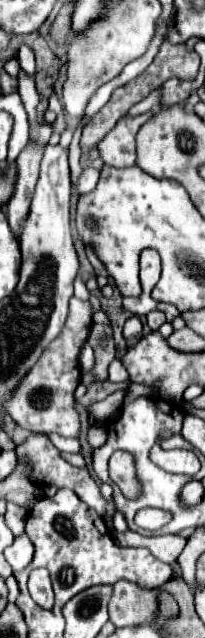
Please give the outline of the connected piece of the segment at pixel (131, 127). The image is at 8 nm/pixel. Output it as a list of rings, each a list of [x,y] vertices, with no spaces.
[[[152,112],[140,116],[126,116],[118,120],[118,124],[96,146],[104,164],[122,168],[122,166],[132,166],[136,162],[134,136],[150,116]]]

